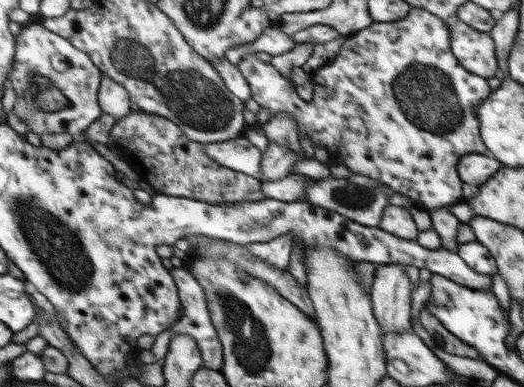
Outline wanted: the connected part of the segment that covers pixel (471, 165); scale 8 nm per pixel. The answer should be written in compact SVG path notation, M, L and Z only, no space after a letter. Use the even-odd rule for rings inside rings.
M469 153L459 161L460 177L465 183L477 187L502 168L501 162L489 154Z

